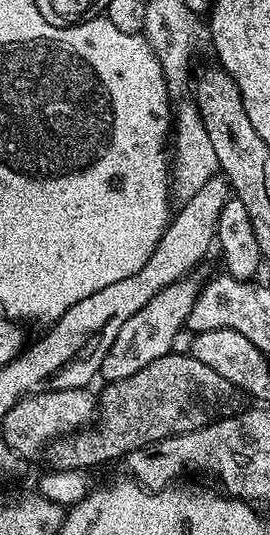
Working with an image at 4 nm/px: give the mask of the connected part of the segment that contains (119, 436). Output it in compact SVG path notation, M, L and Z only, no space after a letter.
M177 353L159 356L147 368L139 368L135 376L108 383L106 390L99 394L101 426L94 425L50 442L43 451L44 457L49 457L48 465L54 470L88 471L89 466L124 459L147 444L200 430L214 421L222 413L221 405L235 394L235 387L223 380L215 368L199 364L192 354Z

